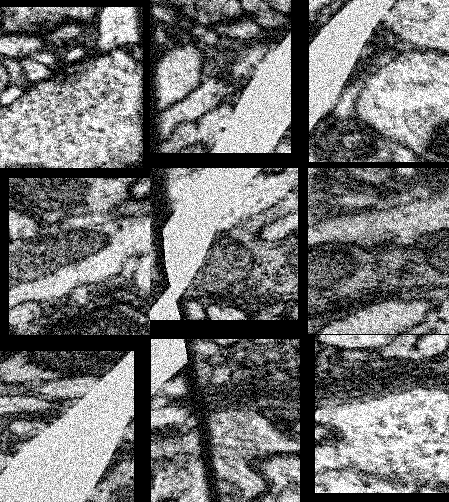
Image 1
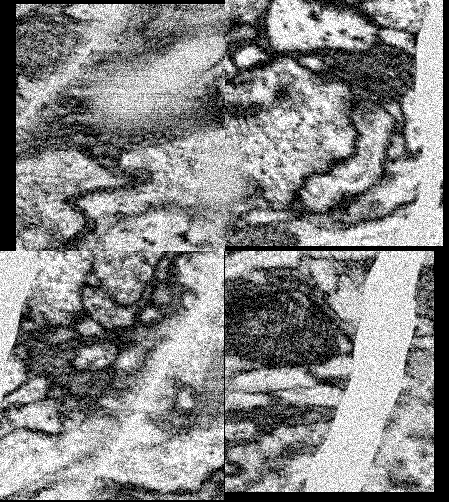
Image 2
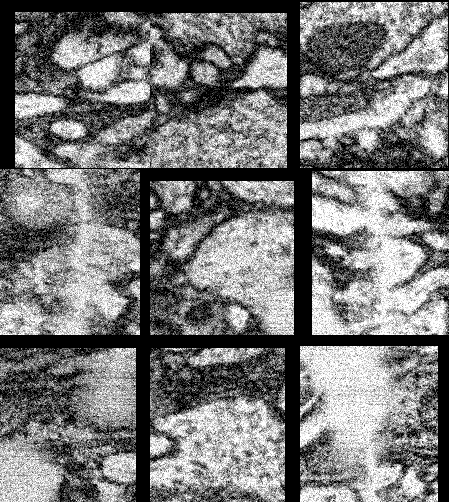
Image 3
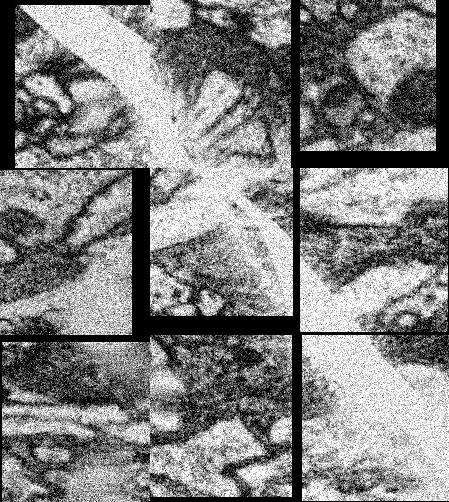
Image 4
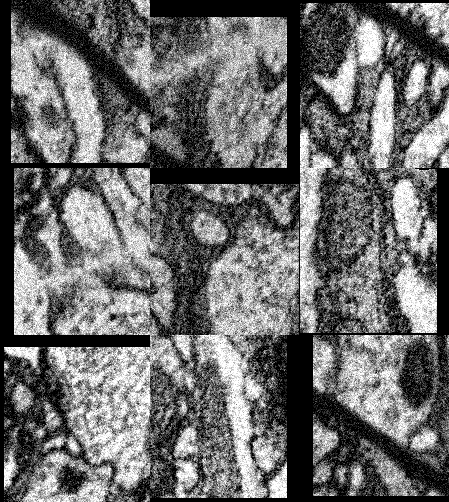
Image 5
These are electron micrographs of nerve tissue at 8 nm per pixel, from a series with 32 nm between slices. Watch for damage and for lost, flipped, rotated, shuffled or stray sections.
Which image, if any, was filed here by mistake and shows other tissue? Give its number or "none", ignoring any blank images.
none

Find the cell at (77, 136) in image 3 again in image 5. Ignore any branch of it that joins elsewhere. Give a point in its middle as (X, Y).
(416, 82)

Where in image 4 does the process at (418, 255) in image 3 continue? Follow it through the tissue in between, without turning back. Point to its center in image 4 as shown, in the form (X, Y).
(218, 95)

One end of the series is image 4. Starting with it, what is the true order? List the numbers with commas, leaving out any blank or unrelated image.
4, 2, 1, 5, 3

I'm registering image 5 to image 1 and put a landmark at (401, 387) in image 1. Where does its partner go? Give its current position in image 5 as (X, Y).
(199, 305)

